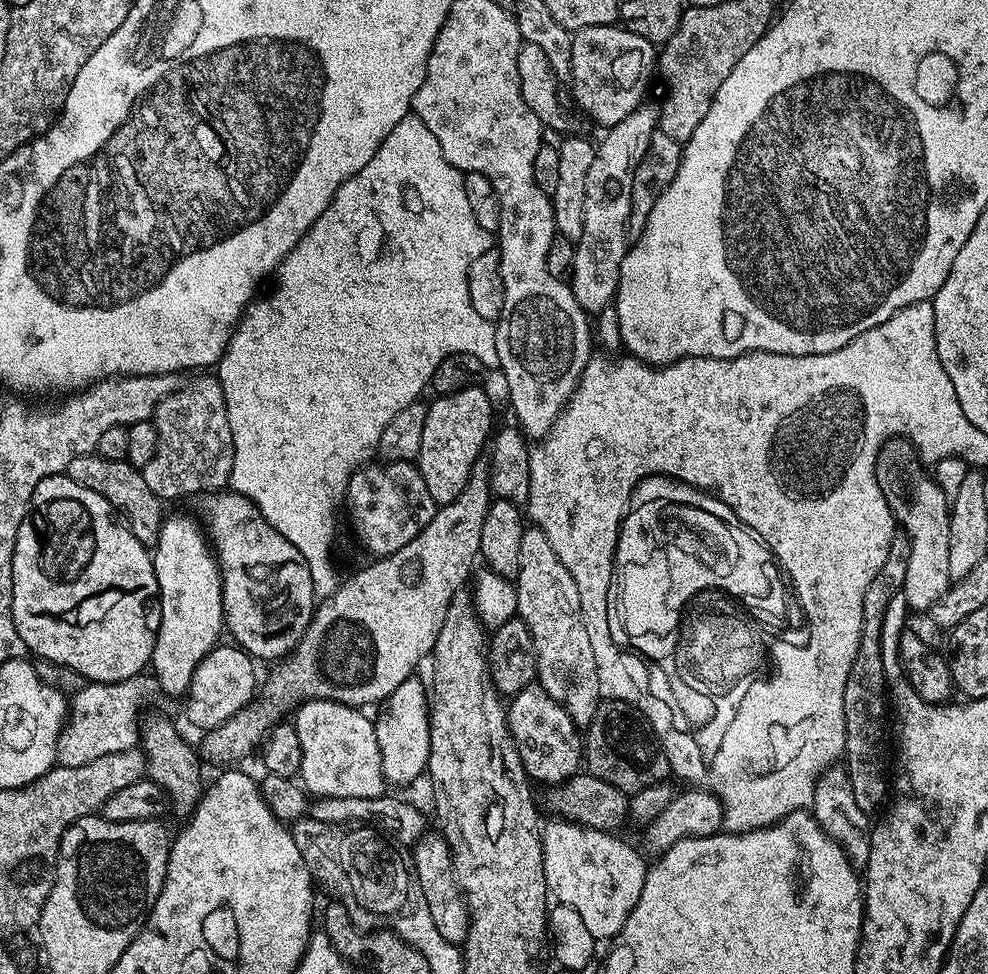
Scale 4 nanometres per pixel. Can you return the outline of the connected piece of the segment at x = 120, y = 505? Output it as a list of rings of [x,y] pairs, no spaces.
[[[87,452],[74,458],[74,462],[70,462],[66,474],[74,482],[78,482],[78,486],[86,486],[86,490],[102,494],[102,498],[110,502],[113,513],[124,512],[126,527],[134,534],[134,538],[138,538],[138,542],[146,546],[155,545],[162,523],[162,501],[154,494],[154,490],[150,490],[150,486],[146,486],[146,478],[141,469],[135,468],[127,460],[102,458],[95,452]]]

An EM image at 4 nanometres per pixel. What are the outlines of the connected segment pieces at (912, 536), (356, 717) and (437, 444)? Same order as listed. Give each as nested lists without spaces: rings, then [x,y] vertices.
[[[903,438],[887,440],[880,447],[880,453],[876,459],[876,477],[878,486],[896,518],[897,525],[909,540],[910,558],[902,589],[902,600],[904,598],[912,612],[926,612],[947,594],[954,583],[950,578],[950,499],[937,486],[933,473],[921,460],[913,444]]]
[[[314,699],[304,701],[299,705],[292,716],[292,723],[298,732],[298,740],[302,747],[302,766],[300,767],[298,776],[304,790],[308,792],[311,797],[320,799],[322,797],[332,798],[374,798],[385,795],[386,781],[384,779],[384,772],[381,770],[381,751],[378,749],[377,732],[373,719],[364,715],[361,709],[352,708],[348,704],[330,702],[328,699]]]
[[[477,386],[451,392],[445,396],[437,395],[436,401],[428,404],[426,426],[422,426],[422,450],[414,461],[430,490],[437,506],[454,502],[462,494],[462,486],[472,476],[474,462],[485,451],[492,428],[492,400]]]

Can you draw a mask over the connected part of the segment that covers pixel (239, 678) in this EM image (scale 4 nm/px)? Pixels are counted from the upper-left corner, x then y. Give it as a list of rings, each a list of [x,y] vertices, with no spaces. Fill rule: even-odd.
[[[231,643],[223,644],[210,649],[206,658],[198,662],[194,670],[194,678],[186,693],[188,720],[194,727],[200,728],[199,730],[222,726],[222,722],[234,718],[234,714],[238,714],[243,708],[253,703],[258,692],[255,668],[257,665],[253,657],[239,646],[233,646]]]

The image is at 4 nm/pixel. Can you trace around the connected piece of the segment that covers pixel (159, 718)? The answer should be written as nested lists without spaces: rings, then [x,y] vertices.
[[[156,712],[148,721],[139,725],[138,747],[144,753],[147,779],[153,780],[164,792],[167,803],[181,818],[192,815],[198,802],[204,796],[206,780],[200,777],[201,757],[197,749],[192,748],[180,737],[180,732],[163,716]]]

